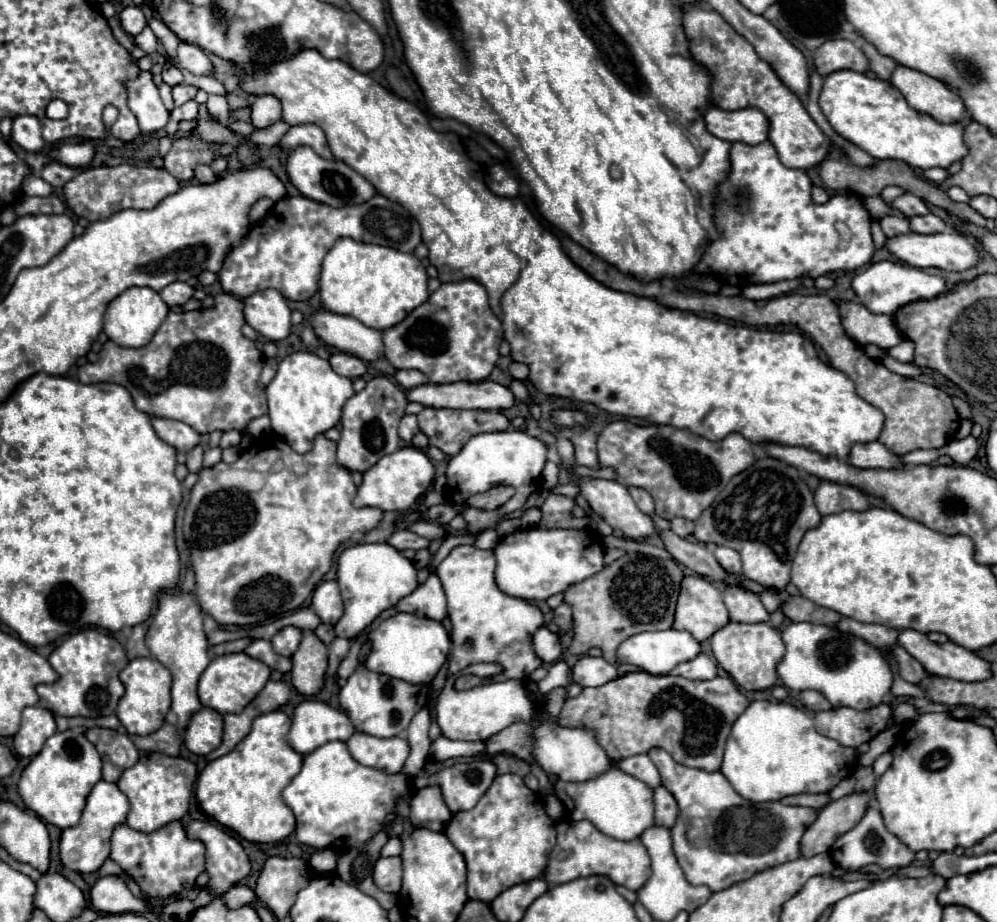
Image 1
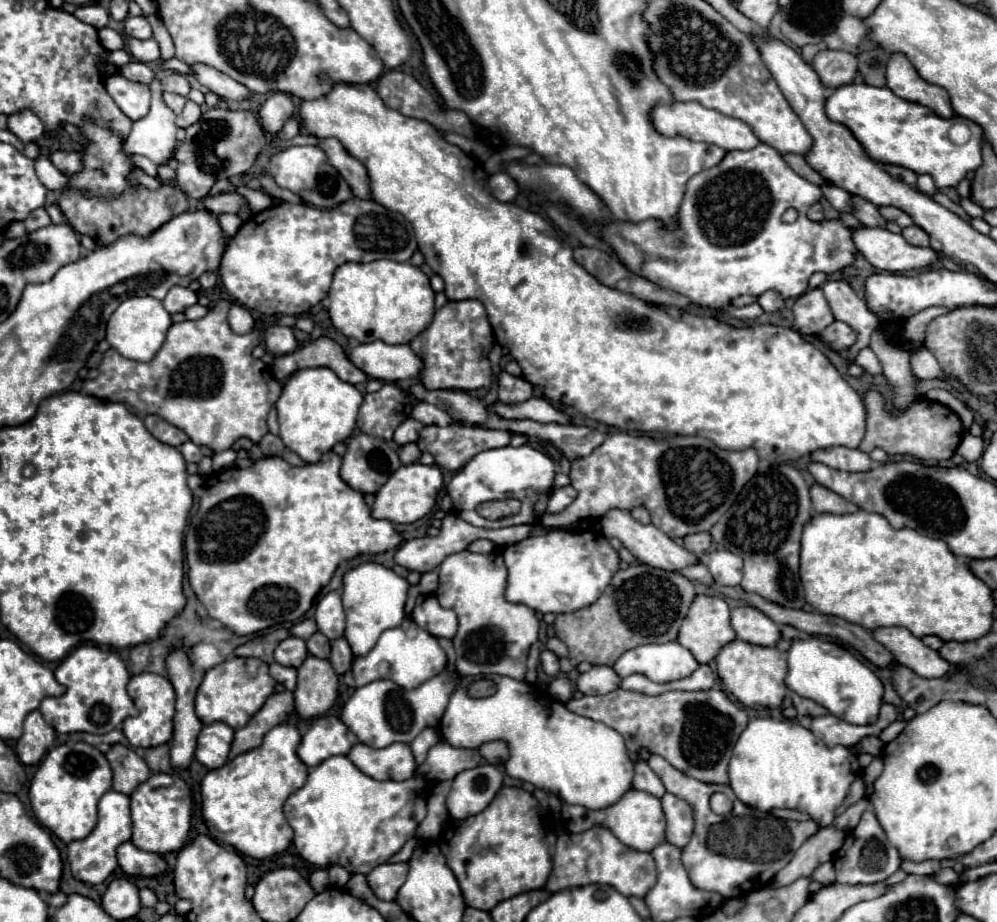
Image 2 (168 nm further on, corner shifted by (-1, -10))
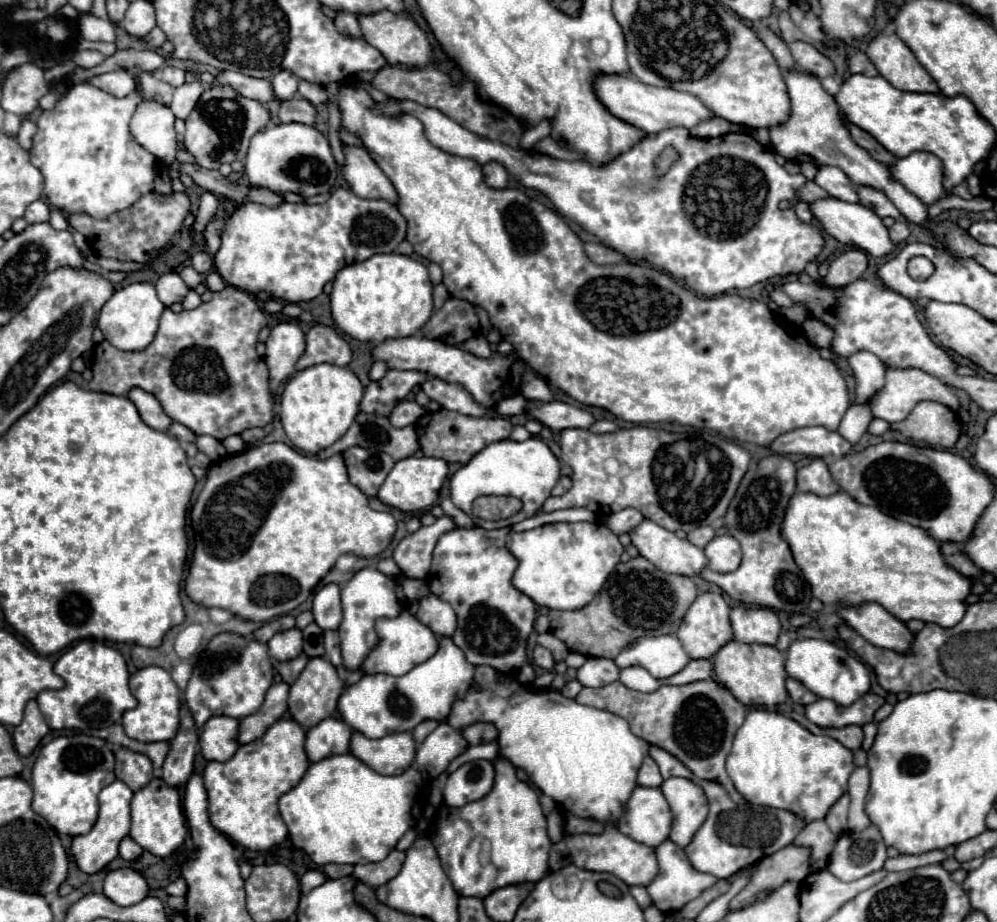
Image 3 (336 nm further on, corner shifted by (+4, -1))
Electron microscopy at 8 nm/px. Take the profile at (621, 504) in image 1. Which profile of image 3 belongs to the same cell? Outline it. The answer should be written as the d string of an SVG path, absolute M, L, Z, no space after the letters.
M644 519L638 529L630 533L634 547L652 565L664 573L694 577L700 575L708 565L708 557L702 549L692 545L688 539L680 539L676 533Z

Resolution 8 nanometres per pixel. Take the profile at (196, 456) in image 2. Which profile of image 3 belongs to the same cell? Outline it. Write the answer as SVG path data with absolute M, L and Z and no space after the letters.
M176 421L168 427L166 433L172 435L172 437L176 437L176 439L180 439L180 441L184 441L184 443L188 443L188 441L196 441L196 435L194 435L186 425L176 423Z

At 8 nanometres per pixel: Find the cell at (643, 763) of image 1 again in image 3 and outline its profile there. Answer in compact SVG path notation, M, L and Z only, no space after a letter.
M646 757L640 771L638 771L638 785L644 785L644 787L660 787L662 785L662 775L660 775L660 769L656 765L656 761L652 757Z

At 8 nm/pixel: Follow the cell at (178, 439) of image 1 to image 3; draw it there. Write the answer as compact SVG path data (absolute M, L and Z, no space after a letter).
M132 387L126 393L126 397L138 407L138 413L146 425L150 425L152 429L158 429L158 431L166 431L166 425L170 425L172 419L164 413L160 401L152 393L148 393L140 387Z

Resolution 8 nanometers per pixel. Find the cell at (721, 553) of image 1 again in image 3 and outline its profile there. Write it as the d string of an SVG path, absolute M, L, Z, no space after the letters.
M718 535L718 537L714 537L706 545L704 553L710 559L708 567L712 571L718 571L718 573L730 573L730 571L738 569L740 559L742 559L740 545L738 545L738 541L732 535Z

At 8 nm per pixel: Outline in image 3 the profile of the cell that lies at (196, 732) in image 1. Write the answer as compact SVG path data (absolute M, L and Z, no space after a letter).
M212 717L202 733L200 733L200 749L206 761L228 761L236 749L238 743L238 725L240 721L234 717Z

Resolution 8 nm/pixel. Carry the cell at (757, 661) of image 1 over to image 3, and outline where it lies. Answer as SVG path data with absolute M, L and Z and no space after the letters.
M740 641L726 643L714 655L714 673L716 681L732 691L732 695L746 707L776 707L786 701L788 691L784 687L786 655L770 645L746 645Z

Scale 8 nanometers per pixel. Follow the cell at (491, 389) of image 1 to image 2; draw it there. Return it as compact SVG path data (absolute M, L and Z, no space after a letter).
M529 398L521 404L503 404L503 402L495 402L493 406L489 406L489 410L501 418L529 418L535 422L559 422L559 424L569 424L567 416L559 410L555 410L545 398Z

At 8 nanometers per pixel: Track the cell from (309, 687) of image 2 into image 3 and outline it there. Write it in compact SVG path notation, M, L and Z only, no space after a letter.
M312 657L308 661L306 669L302 671L302 675L298 677L298 681L290 687L288 707L290 707L292 719L296 723L300 723L304 729L312 729L314 725L318 725L318 721L330 717L336 711L336 703L338 703L342 689L344 689L344 685L338 679L334 665L330 665L330 661L326 661L326 657Z

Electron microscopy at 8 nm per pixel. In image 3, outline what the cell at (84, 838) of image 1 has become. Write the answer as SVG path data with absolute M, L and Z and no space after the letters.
M114 781L108 787L102 789L102 793L98 795L100 801L100 815L96 825L92 827L90 833L86 835L78 835L72 841L72 855L78 863L78 867L84 873L98 873L100 869L104 869L116 855L118 855L118 845L124 837L128 837L130 831L130 801L132 801L132 791L124 781Z

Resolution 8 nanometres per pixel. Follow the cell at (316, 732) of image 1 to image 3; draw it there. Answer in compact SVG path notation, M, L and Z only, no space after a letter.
M324 719L306 733L306 755L312 763L330 755L348 753L352 729L338 719Z

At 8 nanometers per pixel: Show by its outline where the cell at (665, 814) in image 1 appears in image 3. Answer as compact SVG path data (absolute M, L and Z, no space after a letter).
M670 777L660 785L660 789L674 815L670 841L678 847L686 847L708 817L708 799L704 789L684 777Z

